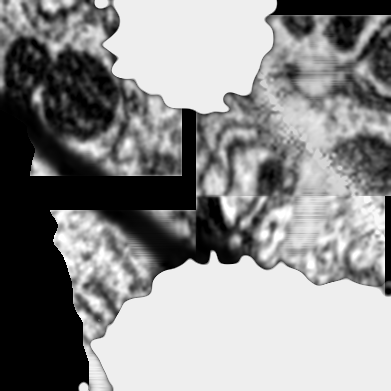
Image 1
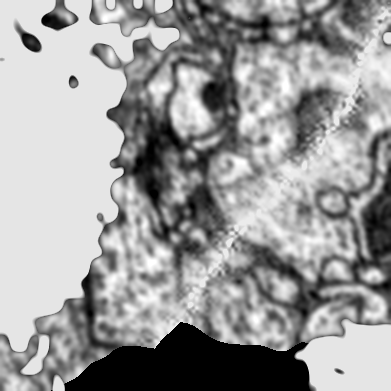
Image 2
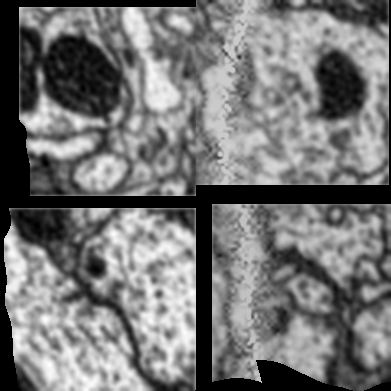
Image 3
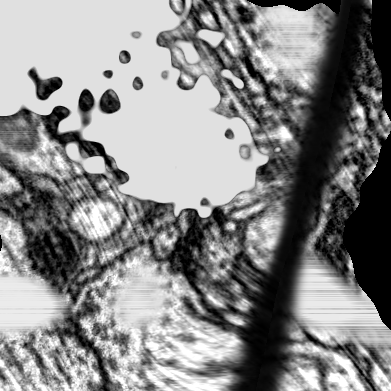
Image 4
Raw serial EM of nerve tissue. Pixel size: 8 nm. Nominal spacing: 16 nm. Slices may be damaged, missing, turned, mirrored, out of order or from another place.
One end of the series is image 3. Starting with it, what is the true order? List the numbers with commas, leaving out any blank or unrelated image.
3, 4, 2, 1

